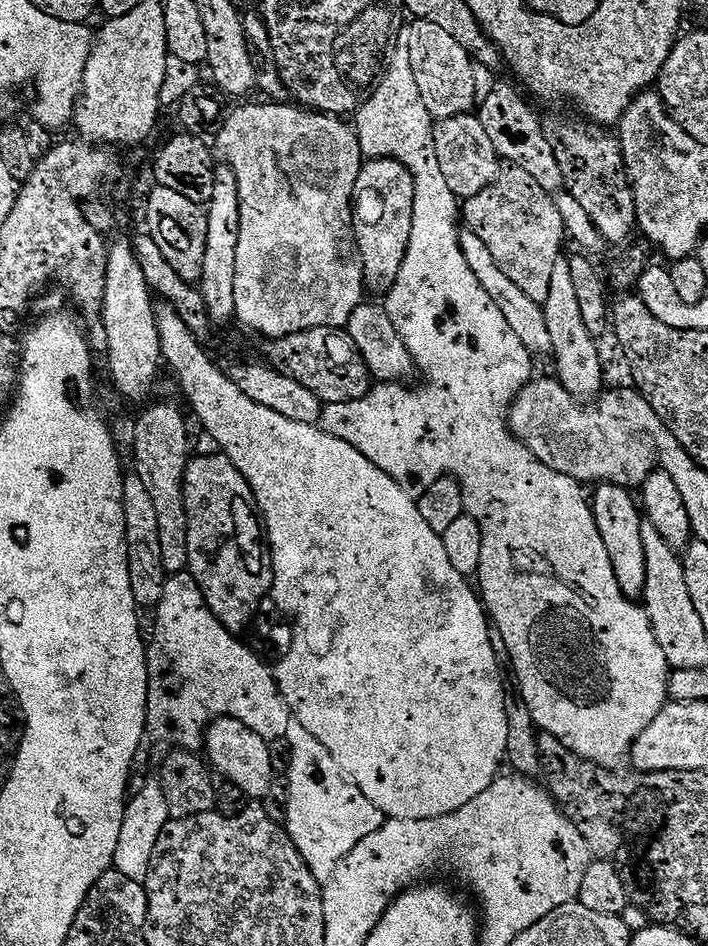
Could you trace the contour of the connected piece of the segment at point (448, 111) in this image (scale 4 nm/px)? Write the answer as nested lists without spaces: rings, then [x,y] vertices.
[[[414,19],[406,29],[410,34],[410,64],[413,66],[415,81],[418,82],[418,91],[433,120],[471,113],[478,104],[478,68],[468,51],[458,46],[458,42],[454,42],[454,38],[450,38],[442,26],[434,26],[434,22]]]

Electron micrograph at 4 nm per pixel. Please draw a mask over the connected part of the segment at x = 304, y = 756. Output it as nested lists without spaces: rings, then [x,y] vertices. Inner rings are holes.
[[[289,723],[286,742],[273,743],[271,752],[276,758],[292,756],[288,764],[288,805],[282,820],[310,874],[322,886],[324,876],[336,868],[336,860],[345,859],[362,838],[370,838],[386,817],[334,762],[334,754],[301,724]]]

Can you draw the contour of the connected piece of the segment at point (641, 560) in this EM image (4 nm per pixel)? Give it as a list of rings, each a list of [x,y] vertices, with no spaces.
[[[601,484],[591,493],[590,503],[598,534],[602,534],[602,542],[606,542],[606,554],[610,554],[610,566],[614,566],[622,594],[629,598],[640,598],[644,595],[646,584],[646,552],[642,546],[644,520],[641,509],[635,499],[632,501],[632,496],[633,493],[622,486]]]

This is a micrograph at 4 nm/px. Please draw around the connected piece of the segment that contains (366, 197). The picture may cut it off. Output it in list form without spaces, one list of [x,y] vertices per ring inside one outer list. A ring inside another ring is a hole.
[[[369,159],[358,174],[352,202],[352,222],[362,260],[402,261],[410,242],[413,218],[414,180],[407,164],[389,159]]]

